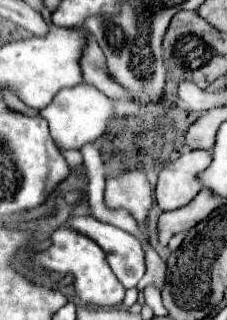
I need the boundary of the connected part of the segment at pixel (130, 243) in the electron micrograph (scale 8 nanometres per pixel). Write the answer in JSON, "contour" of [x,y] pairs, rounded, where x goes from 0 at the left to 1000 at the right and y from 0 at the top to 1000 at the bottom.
{"contour":[[[344,678],[317,691],[317,709],[405,741],[449,772],[502,859],[555,903],[608,891],[608,878],[643,847],[643,822],[634,778],[590,734],[485,697],[449,697],[414,678]]]}

